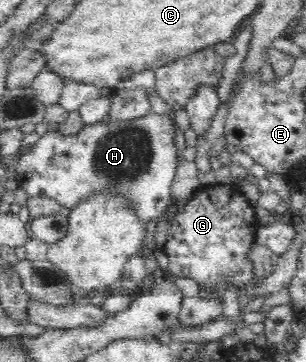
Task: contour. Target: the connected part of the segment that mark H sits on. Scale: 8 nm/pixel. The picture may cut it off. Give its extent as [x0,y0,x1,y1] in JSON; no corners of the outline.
[16,113,177,224]

